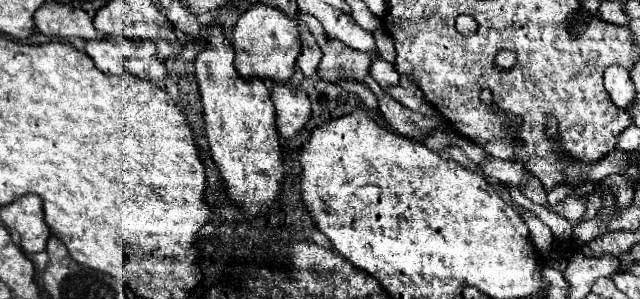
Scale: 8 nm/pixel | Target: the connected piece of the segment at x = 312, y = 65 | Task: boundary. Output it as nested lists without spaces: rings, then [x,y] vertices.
[[[304,24],[300,26],[300,36],[302,36],[302,54],[298,56],[298,68],[304,72],[304,76],[312,76],[320,64],[322,52],[314,36],[308,32],[308,28],[304,28]]]

